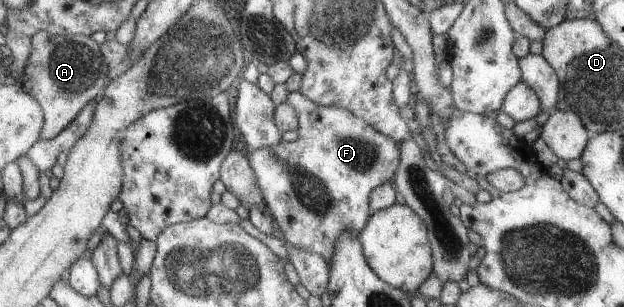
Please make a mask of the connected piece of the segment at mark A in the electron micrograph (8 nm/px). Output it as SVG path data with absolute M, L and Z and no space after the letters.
M40 31L32 35L27 67L16 81L42 107L44 124L40 139L57 137L90 101L98 99L110 82L108 66L99 44L86 35L51 35Z

